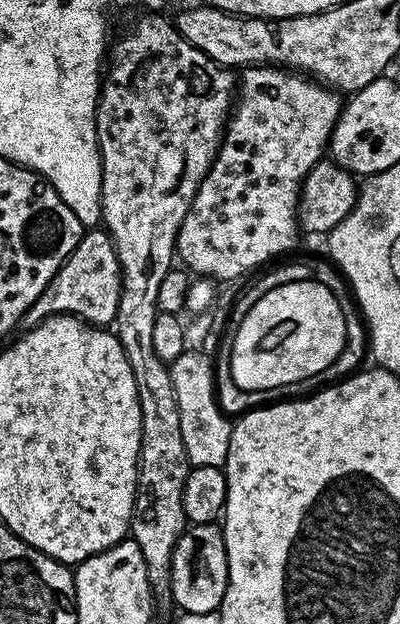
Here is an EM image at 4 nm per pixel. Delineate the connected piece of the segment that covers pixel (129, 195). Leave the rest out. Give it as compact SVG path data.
M142 16L130 29L126 36L122 36L114 44L114 49L108 52L108 67L104 72L104 79L100 85L100 91L96 96L98 113L96 114L96 130L98 131L98 148L102 151L102 218L104 231L114 244L118 255L118 265L122 271L122 289L120 290L120 306L116 310L112 328L118 337L120 346L128 358L128 366L132 366L132 378L136 378L136 398L140 402L140 454L138 455L138 485L134 495L134 509L130 519L129 535L140 546L140 554L144 554L144 566L148 570L148 582L151 593L155 597L164 598L170 596L170 567L172 566L172 554L179 538L188 527L188 521L184 514L184 482L188 478L192 467L188 454L184 450L184 434L180 434L180 406L176 406L176 386L172 382L169 363L157 356L155 343L152 342L152 330L155 329L156 318L159 314L158 299L160 298L160 282L168 274L170 268L176 264L176 249L178 246L178 231L184 222L184 214L192 206L196 198L196 190L202 185L202 179L208 174L212 162L216 158L218 148L222 145L222 134L226 130L226 121L229 120L232 105L236 100L236 76L229 67L222 67L216 61L192 46L181 34L173 23L170 24L162 16Z

